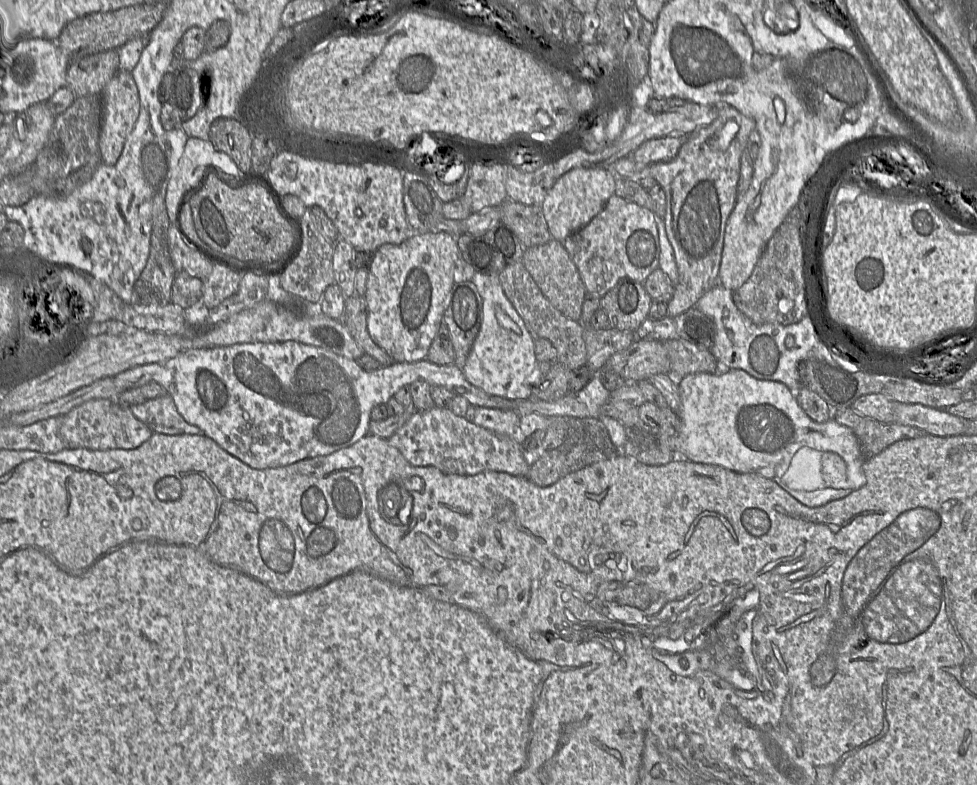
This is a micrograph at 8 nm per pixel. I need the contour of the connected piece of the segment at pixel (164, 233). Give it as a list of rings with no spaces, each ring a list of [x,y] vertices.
[[[167,210],[161,211],[155,217],[149,258],[134,284],[130,304],[149,306],[171,303],[176,270],[172,264],[168,246],[170,225]]]

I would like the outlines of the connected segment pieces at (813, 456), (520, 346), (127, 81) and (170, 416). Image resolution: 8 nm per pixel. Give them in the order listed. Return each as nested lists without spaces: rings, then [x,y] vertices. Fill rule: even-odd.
[[[731,369],[726,373],[715,374],[692,373],[677,380],[681,397],[681,407],[677,414],[681,421],[680,431],[674,437],[668,437],[655,432],[659,444],[668,446],[677,457],[697,463],[721,466],[737,473],[756,473],[767,479],[774,480],[800,503],[808,507],[822,506],[833,500],[845,497],[865,484],[866,477],[863,471],[863,465],[866,459],[861,452],[859,441],[852,430],[838,424],[834,419],[829,419],[825,423],[817,423],[811,420],[800,408],[796,397],[793,396],[786,385],[780,382],[756,379],[747,372],[739,369]]]
[[[497,277],[492,282],[483,284],[481,297],[481,326],[462,372],[471,385],[488,395],[509,400],[531,398],[544,377],[535,356],[535,339],[507,299]]]
[[[119,70],[107,83],[102,92],[102,124],[99,136],[99,152],[102,162],[114,165],[119,159],[125,141],[139,117],[140,99],[138,87],[131,72]]]
[[[169,394],[146,400],[142,404],[132,405],[130,406],[130,410],[153,433],[166,435],[204,435],[199,427],[185,421]]]

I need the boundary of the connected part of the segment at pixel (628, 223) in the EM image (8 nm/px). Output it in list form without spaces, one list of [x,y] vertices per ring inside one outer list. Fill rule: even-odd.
[[[613,194],[603,209],[562,245],[575,264],[588,293],[603,297],[621,279],[643,284],[659,268],[659,237],[655,213]]]

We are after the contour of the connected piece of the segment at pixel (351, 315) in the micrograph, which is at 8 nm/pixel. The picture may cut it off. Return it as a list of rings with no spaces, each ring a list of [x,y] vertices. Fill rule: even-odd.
[[[353,295],[345,299],[342,322],[365,354],[375,358],[381,366],[394,363],[394,360],[371,339],[367,331],[367,308],[364,297]]]

